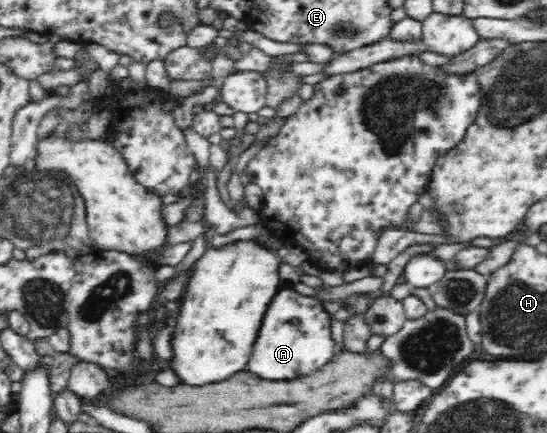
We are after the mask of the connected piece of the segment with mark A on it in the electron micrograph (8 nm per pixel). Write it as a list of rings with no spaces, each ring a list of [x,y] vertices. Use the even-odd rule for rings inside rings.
[[[295,286],[278,287],[264,307],[247,370],[257,377],[285,381],[321,369],[339,352],[331,334],[331,320],[334,320],[333,314],[325,310],[323,300],[310,290]]]

